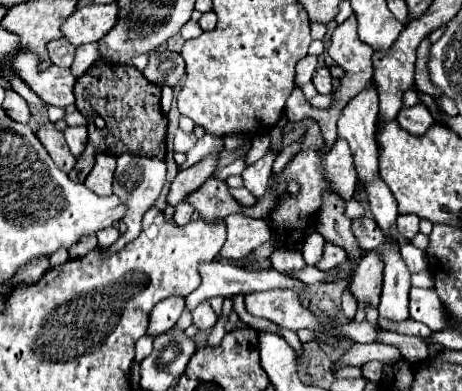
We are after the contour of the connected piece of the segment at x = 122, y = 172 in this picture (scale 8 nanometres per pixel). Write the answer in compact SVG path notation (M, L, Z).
M121 154L117 156L117 170L115 170L115 178L113 178L113 194L127 206L125 218L133 218L133 224L129 224L127 232L123 234L125 242L115 242L111 248L121 250L127 242L131 242L133 238L139 236L141 232L141 220L143 214L155 204L155 200L159 198L161 190L165 184L165 162L155 160L155 158L145 158L145 156L135 156L135 154Z

